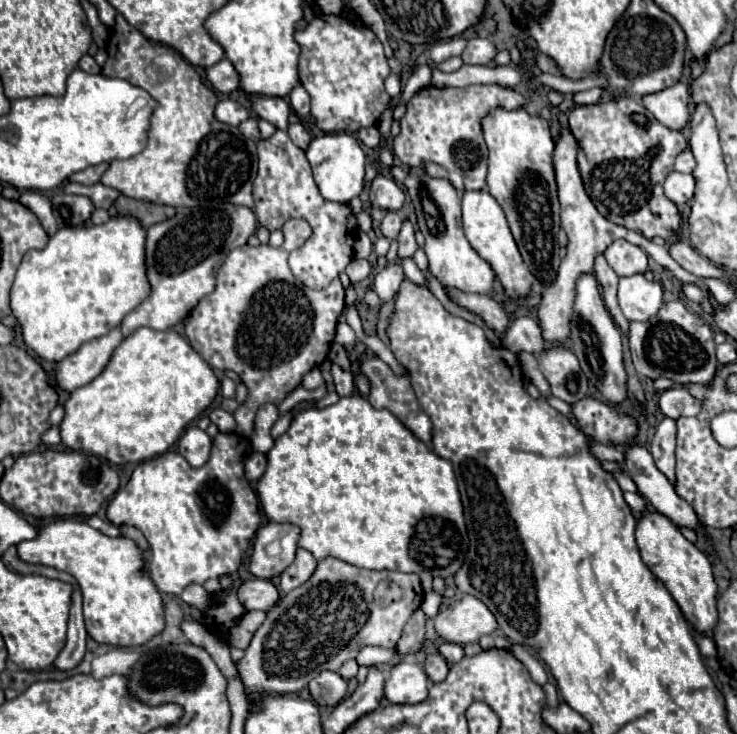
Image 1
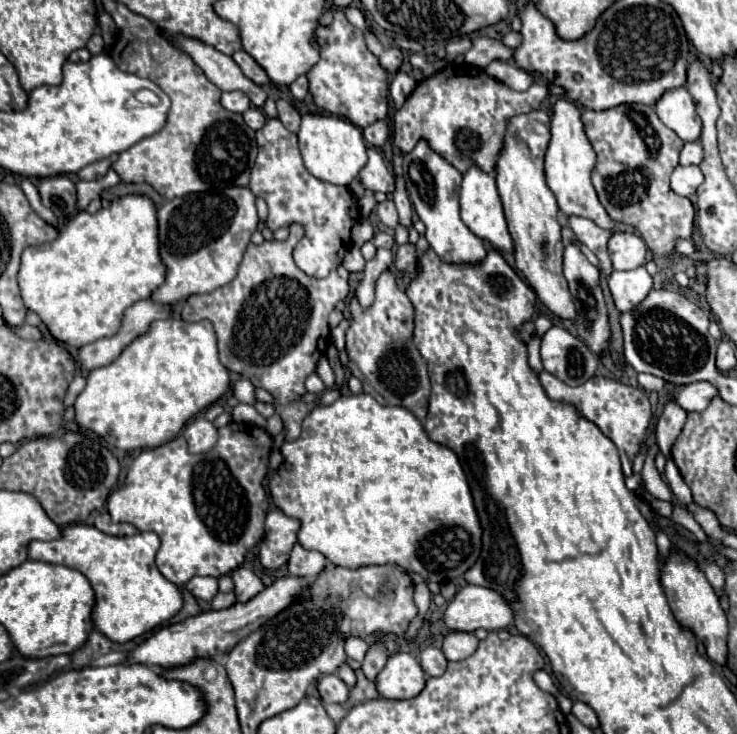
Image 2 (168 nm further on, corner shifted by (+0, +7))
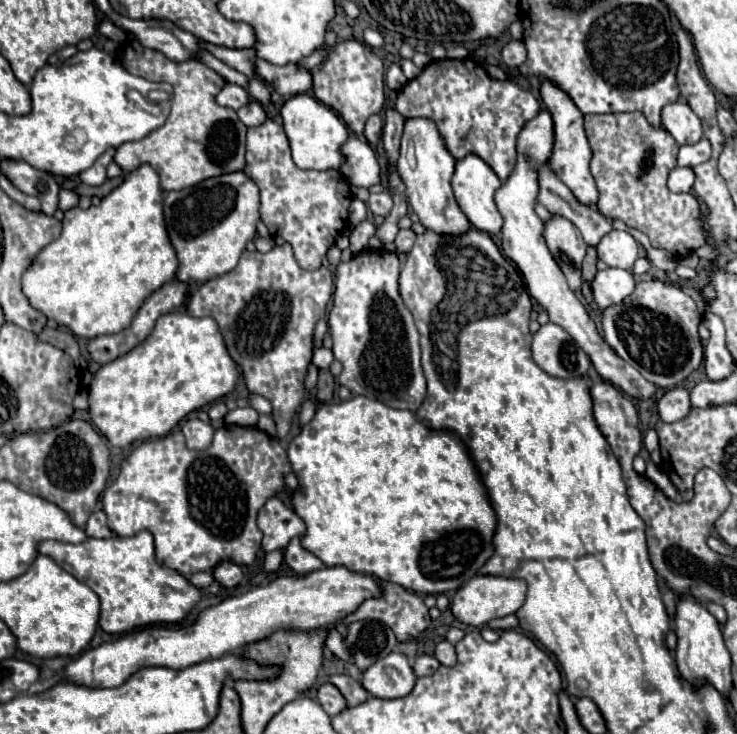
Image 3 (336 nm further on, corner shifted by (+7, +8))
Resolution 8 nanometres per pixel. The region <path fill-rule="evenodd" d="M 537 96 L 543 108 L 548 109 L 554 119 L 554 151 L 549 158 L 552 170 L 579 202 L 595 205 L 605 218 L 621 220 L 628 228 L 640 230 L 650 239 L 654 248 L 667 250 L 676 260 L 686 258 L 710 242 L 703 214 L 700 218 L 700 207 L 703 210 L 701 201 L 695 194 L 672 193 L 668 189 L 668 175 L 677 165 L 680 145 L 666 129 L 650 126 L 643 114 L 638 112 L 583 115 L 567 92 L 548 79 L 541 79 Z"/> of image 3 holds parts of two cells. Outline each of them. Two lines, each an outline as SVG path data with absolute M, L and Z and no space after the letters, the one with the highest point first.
M541 79L537 96L543 108L548 109L554 119L554 151L549 158L552 170L558 179L570 188L579 202L596 205L599 193L589 168L593 152L585 133L585 115L576 107L567 92L562 91L562 88L555 86L548 79Z
M638 112L585 115L584 121L586 137L593 152L589 168L599 193L595 206L605 218L621 220L628 228L640 230L654 248L667 250L676 260L686 258L710 242L703 214L700 218L700 207L703 210L701 201L695 194L672 193L668 189L668 175L677 165L680 145L666 129L650 126L643 114Z

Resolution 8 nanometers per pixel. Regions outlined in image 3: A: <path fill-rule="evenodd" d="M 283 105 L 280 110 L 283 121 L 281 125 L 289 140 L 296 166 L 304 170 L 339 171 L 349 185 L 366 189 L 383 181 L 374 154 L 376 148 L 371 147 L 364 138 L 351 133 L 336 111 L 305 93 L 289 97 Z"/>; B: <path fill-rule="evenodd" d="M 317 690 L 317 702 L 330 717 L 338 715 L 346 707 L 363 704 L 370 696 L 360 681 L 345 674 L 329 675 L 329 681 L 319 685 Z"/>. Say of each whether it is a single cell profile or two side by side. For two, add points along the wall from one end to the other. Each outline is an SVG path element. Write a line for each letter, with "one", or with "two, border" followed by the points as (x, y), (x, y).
A: two, border (350, 132), (340, 146), (340, 153), (344, 161), (340, 165), (339, 170)
B: two, border (328, 681), (339, 691), (347, 706)

